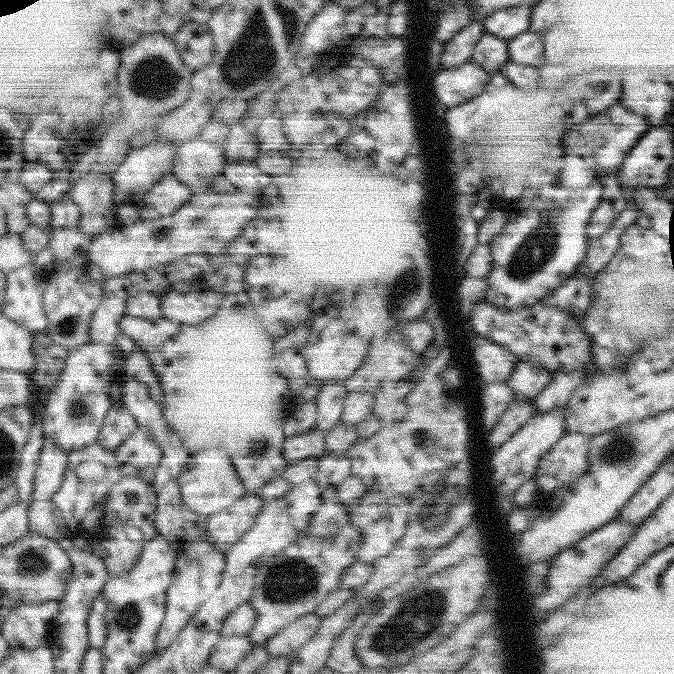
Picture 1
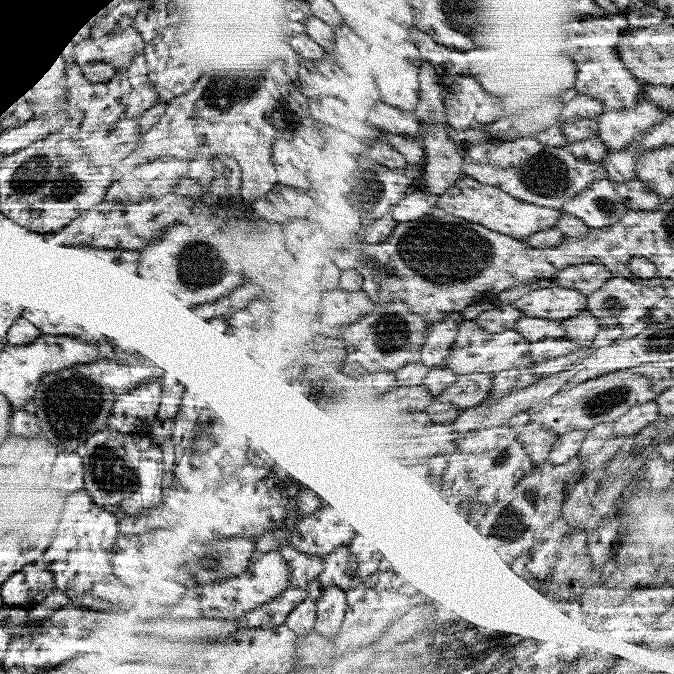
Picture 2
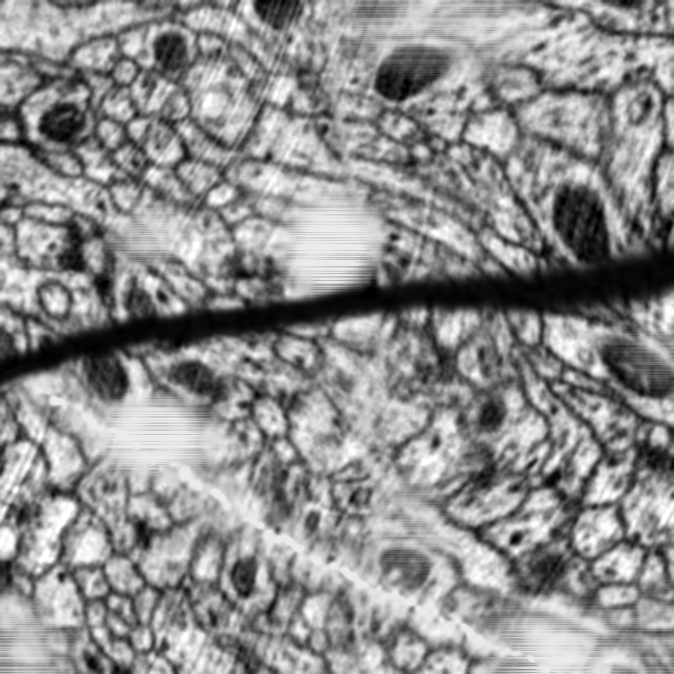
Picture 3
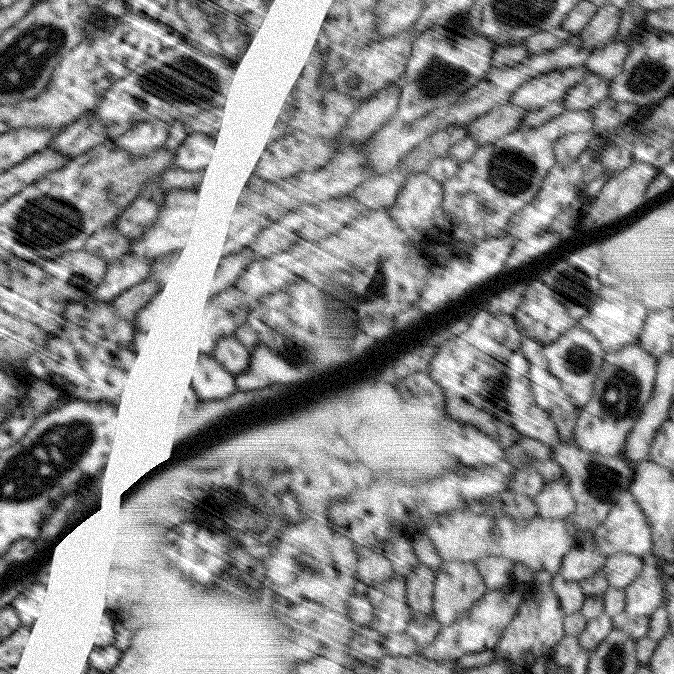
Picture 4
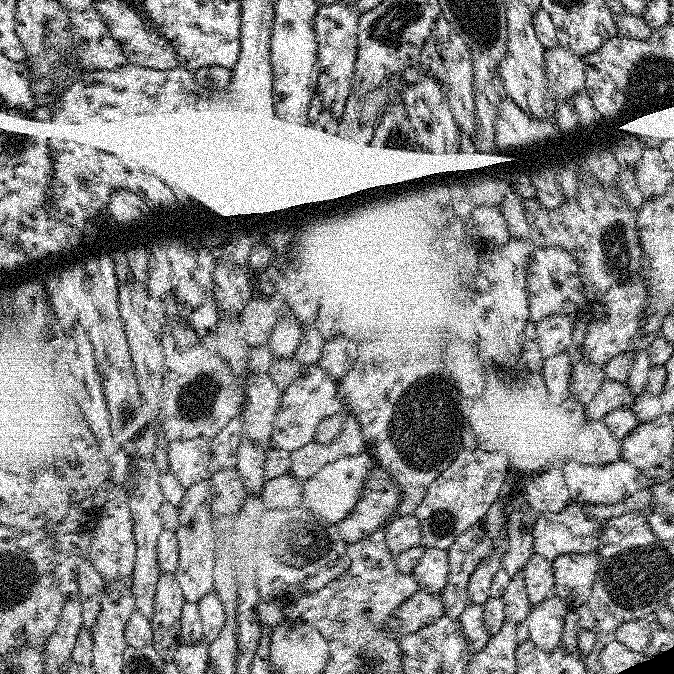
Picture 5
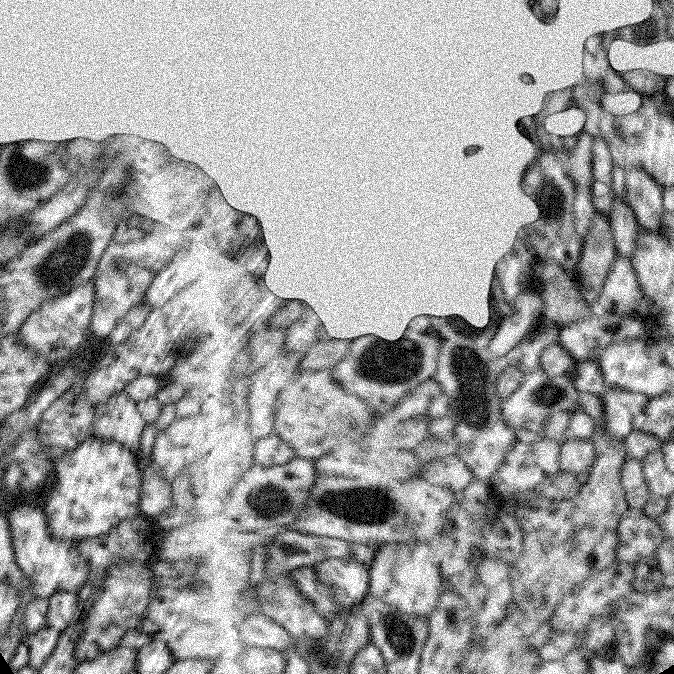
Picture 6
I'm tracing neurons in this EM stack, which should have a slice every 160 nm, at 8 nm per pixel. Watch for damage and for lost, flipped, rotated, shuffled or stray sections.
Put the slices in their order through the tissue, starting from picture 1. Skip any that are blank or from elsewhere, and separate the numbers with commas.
1, 4, 3, 5, 2, 6

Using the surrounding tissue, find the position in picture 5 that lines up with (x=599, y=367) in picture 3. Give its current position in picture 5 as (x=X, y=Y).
(x=305, y=63)

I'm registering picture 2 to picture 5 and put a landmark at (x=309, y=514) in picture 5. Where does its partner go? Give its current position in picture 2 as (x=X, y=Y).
(x=584, y=308)

